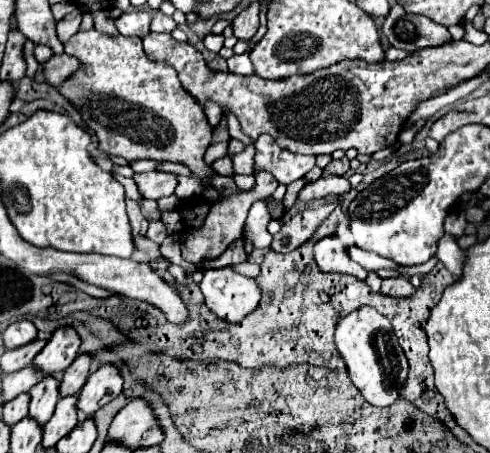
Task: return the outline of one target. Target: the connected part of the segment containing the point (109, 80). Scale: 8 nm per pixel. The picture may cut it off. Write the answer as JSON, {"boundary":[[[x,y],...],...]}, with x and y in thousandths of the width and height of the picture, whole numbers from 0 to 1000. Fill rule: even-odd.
{"boundary":[[[196,64],[159,68],[135,99],[131,117],[163,130],[163,148],[147,161],[122,192],[122,210],[135,214],[155,245],[167,254],[167,267],[200,302],[200,329],[220,342],[245,342],[257,355],[273,351],[310,351],[310,355],[351,355],[380,364],[392,382],[408,391],[429,391],[437,417],[453,430],[473,430],[486,422],[478,395],[453,391],[416,360],[416,338],[433,316],[433,280],[416,258],[412,236],[396,214],[376,201],[359,157],[343,139],[306,135],[290,108],[286,82],[249,82],[249,77],[200,77]]]}

